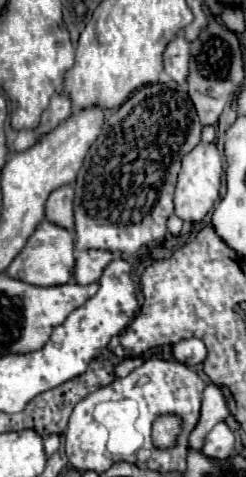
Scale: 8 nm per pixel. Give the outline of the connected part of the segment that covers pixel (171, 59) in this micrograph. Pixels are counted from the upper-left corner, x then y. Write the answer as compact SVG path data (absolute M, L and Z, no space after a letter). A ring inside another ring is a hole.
M182 35L174 37L164 49L164 71L180 85L184 85L188 77L188 59L190 59L188 41Z

